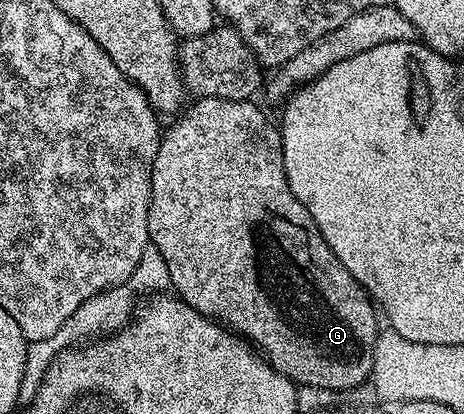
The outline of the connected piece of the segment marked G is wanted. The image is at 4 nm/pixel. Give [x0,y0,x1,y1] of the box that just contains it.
[148,96,380,394]

